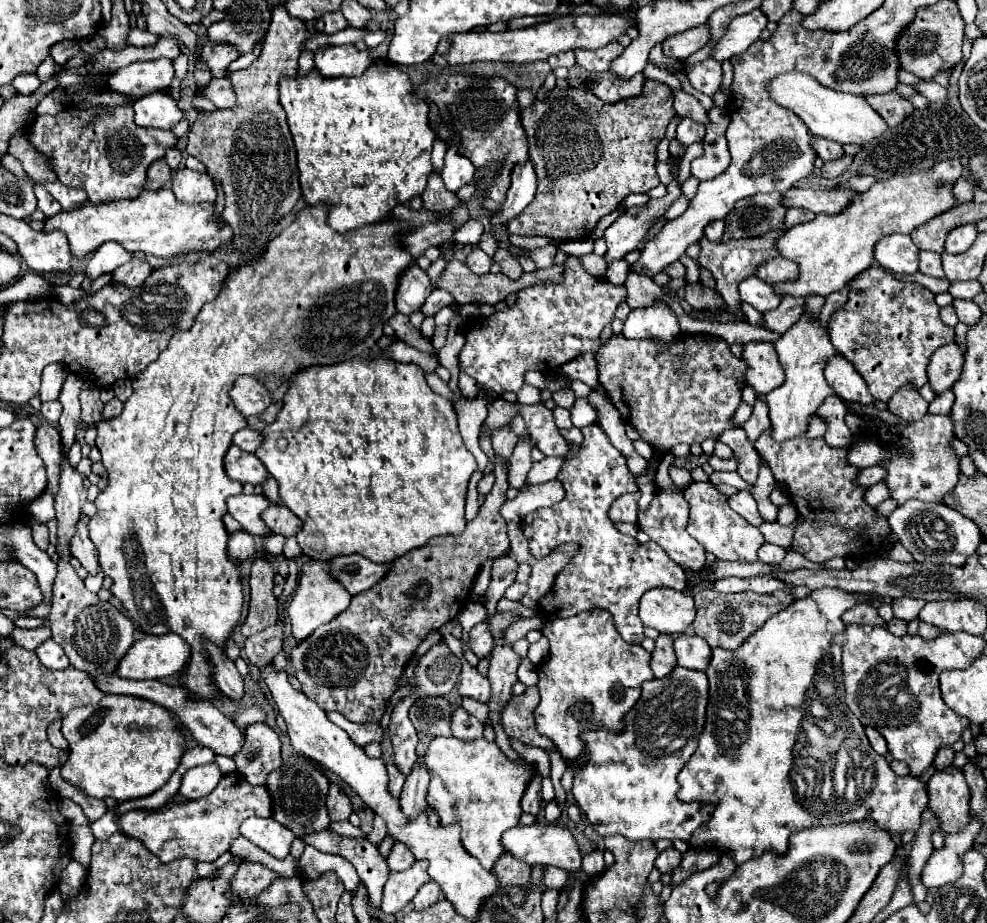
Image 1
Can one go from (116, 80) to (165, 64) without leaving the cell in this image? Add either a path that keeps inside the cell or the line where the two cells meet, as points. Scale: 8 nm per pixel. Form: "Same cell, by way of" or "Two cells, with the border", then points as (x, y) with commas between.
Same cell, by way of (140, 76)

